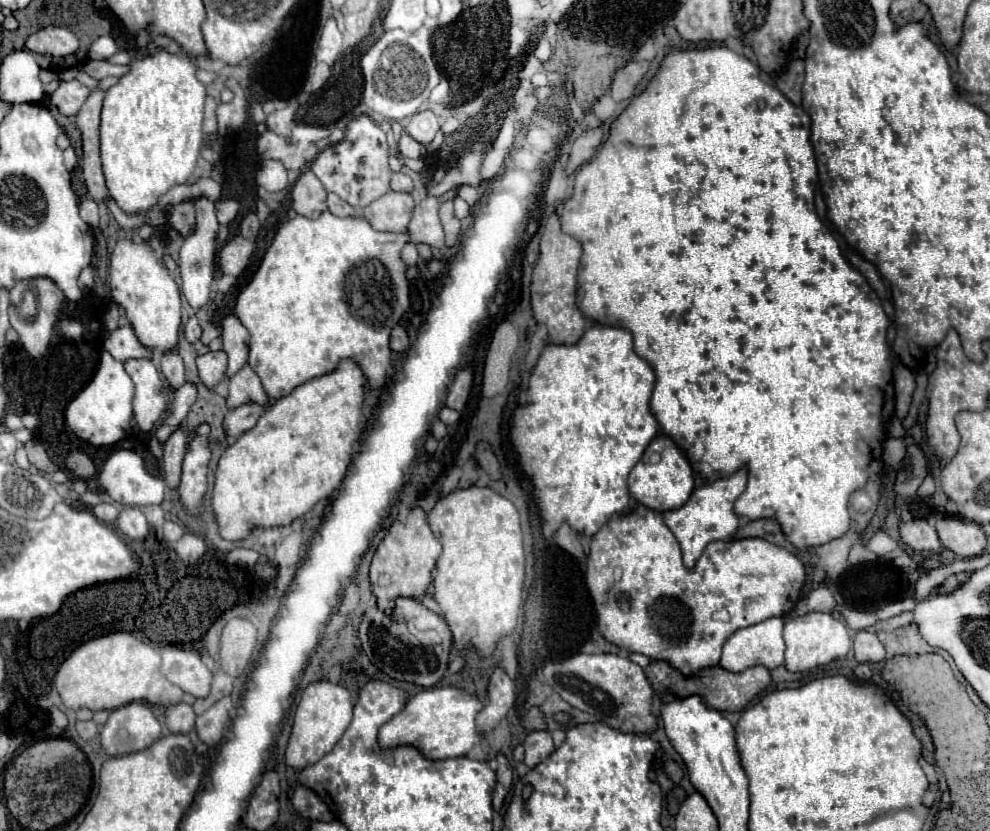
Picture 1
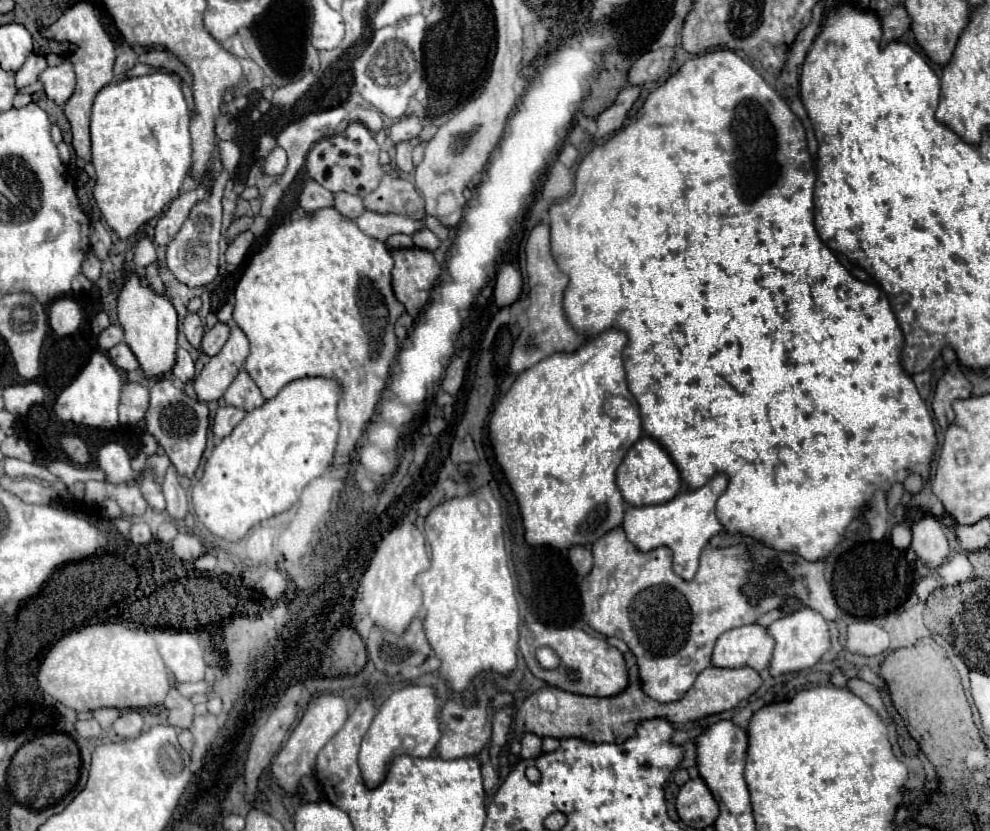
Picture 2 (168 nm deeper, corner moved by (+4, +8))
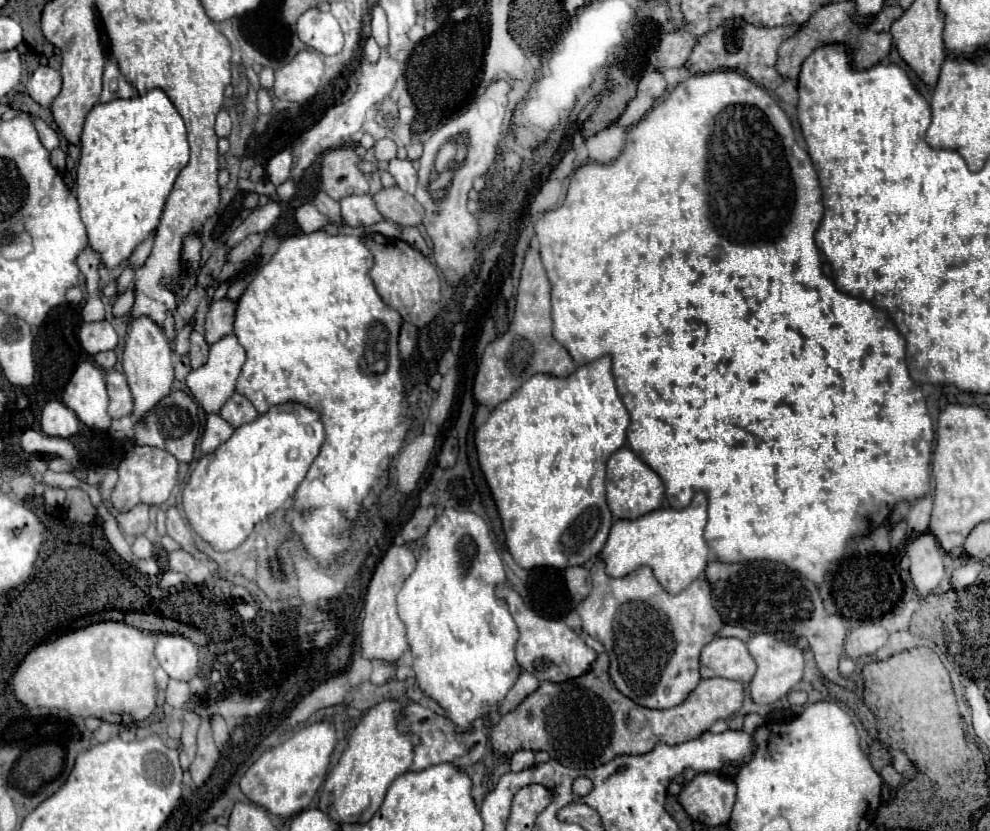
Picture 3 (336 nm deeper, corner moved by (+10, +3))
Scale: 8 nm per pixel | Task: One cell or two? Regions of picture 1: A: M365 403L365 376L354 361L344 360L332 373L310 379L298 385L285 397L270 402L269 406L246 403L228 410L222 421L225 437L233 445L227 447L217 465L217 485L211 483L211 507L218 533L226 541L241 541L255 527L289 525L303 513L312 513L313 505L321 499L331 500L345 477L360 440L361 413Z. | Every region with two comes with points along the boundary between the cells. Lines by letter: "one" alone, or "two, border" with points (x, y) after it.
A: two, border (266, 406), (252, 427), (232, 439)

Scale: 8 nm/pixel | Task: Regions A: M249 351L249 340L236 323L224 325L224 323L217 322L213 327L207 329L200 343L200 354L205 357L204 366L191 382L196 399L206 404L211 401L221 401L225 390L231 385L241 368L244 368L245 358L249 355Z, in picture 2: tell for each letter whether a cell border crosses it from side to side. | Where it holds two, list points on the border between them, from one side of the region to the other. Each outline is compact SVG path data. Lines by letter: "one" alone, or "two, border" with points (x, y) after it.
A: two, border (230, 325), (229, 334), (224, 345), (213, 356), (205, 359)

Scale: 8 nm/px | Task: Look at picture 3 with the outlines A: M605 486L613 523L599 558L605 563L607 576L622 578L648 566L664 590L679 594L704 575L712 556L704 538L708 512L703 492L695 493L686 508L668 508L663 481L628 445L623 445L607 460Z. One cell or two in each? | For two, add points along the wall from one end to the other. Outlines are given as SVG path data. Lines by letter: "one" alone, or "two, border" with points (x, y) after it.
A: two, border (664, 506), (635, 518), (616, 518), (613, 520)

